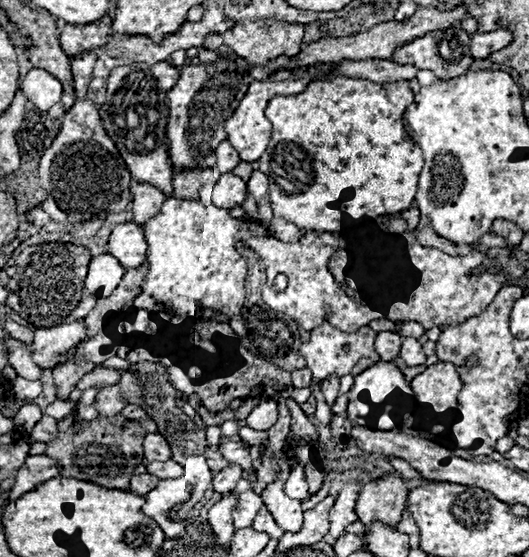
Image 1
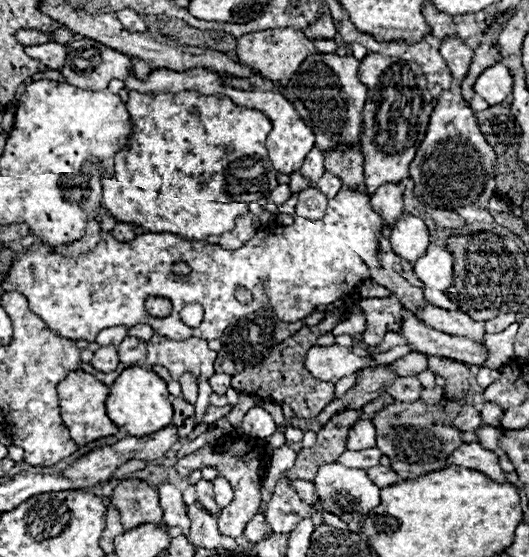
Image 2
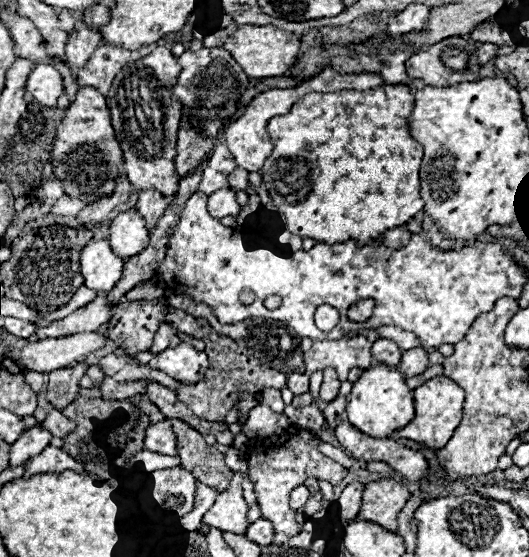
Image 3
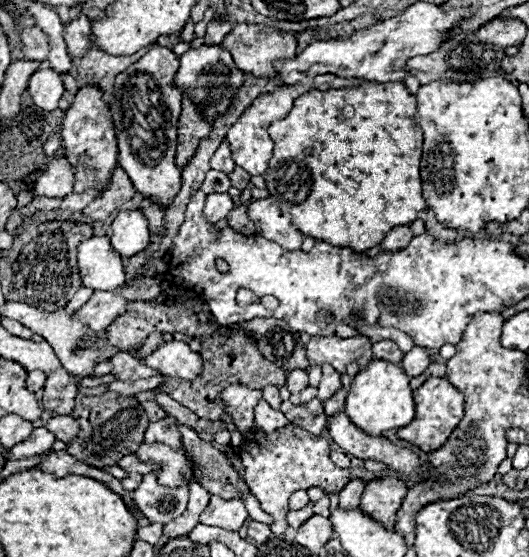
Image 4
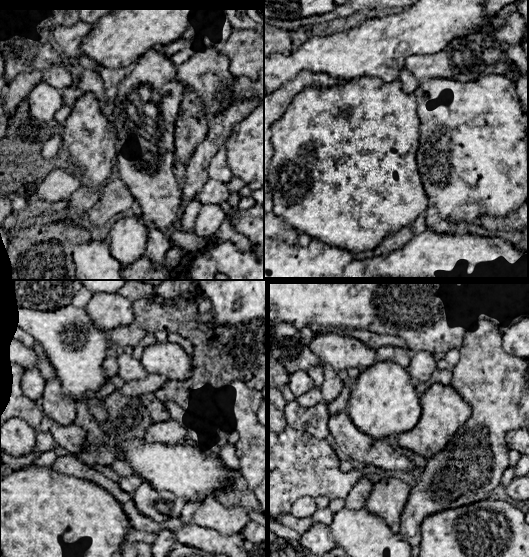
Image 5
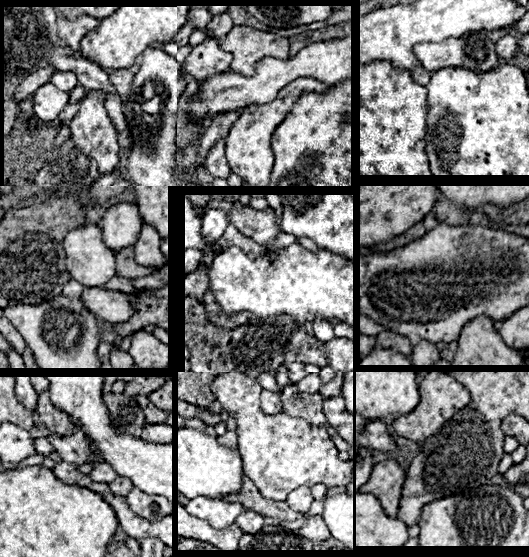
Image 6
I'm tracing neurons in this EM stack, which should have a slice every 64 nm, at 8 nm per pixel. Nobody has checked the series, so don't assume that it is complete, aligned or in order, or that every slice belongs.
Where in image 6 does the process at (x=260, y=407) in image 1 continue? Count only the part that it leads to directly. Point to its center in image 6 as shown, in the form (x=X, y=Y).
(x=271, y=402)

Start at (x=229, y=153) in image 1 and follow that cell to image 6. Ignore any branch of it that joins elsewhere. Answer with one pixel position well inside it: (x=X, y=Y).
(x=215, y=161)

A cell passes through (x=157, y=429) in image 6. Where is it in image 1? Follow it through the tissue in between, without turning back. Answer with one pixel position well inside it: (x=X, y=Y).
(x=156, y=448)

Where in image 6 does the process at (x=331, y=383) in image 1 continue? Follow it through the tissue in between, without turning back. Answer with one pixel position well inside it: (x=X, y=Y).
(x=327, y=372)

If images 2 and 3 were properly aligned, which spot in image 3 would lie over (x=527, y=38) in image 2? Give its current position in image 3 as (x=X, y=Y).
(x=10, y=36)

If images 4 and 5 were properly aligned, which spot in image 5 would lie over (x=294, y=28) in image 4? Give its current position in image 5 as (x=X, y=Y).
(x=292, y=26)

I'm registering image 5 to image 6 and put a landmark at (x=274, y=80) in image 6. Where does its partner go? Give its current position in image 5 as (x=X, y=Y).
(x=274, y=73)

